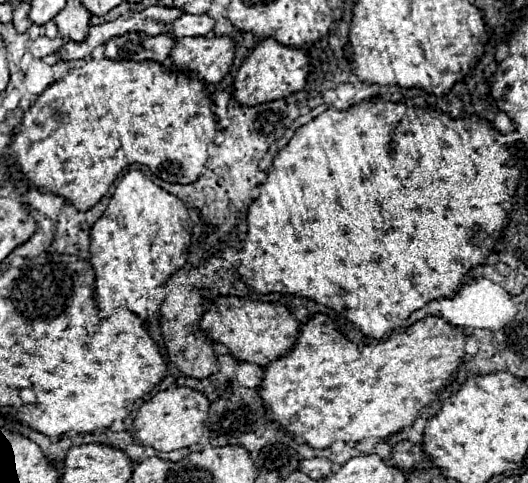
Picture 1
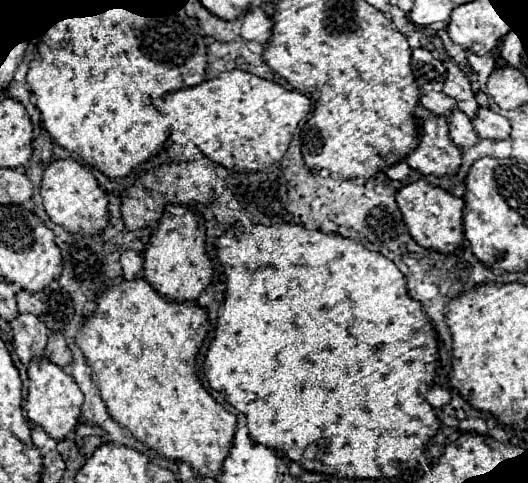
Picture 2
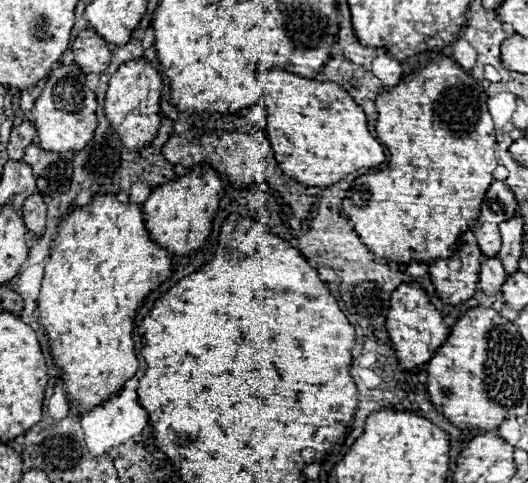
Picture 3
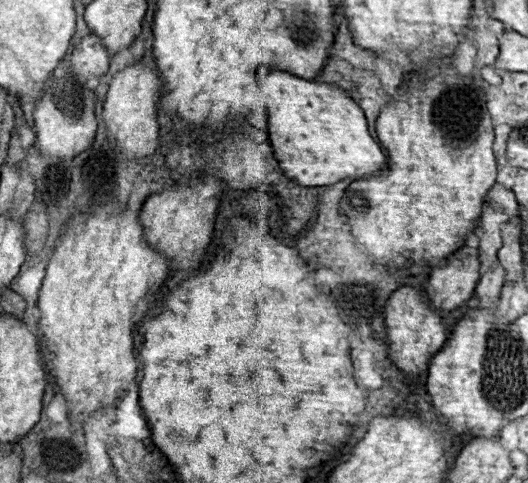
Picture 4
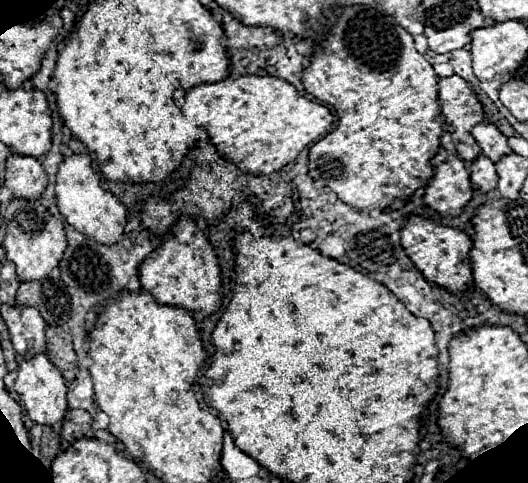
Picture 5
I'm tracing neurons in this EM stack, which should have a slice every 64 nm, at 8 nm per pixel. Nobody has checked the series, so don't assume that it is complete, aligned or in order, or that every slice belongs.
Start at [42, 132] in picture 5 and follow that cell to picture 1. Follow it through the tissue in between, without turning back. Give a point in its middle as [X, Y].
[91, 468]

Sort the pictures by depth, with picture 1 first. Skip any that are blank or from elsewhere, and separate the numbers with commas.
1, 2, 3, 4, 5

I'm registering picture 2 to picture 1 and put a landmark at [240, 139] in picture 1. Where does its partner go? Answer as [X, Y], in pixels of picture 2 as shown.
[359, 195]

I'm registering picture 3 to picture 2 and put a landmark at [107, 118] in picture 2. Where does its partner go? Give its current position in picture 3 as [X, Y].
[211, 49]

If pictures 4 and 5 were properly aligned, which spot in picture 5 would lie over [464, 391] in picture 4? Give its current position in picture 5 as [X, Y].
[512, 272]

